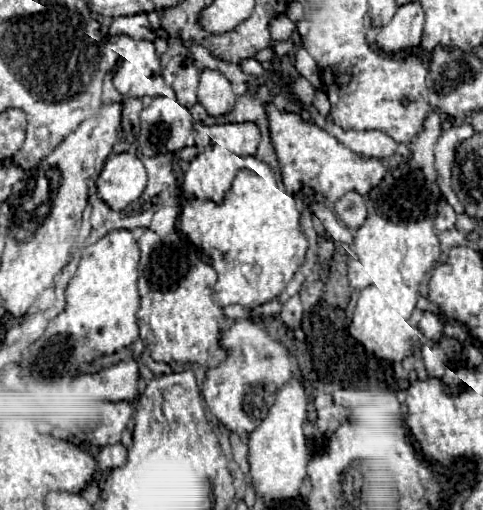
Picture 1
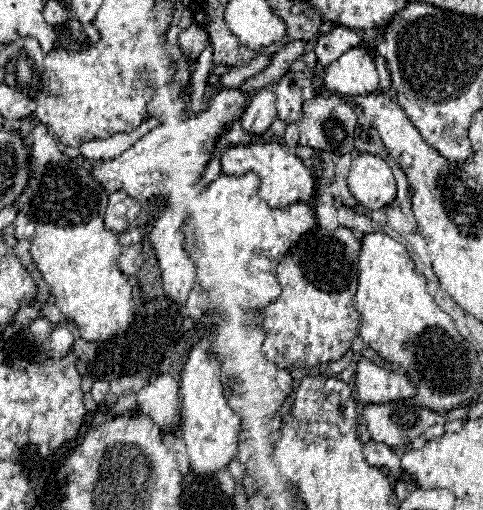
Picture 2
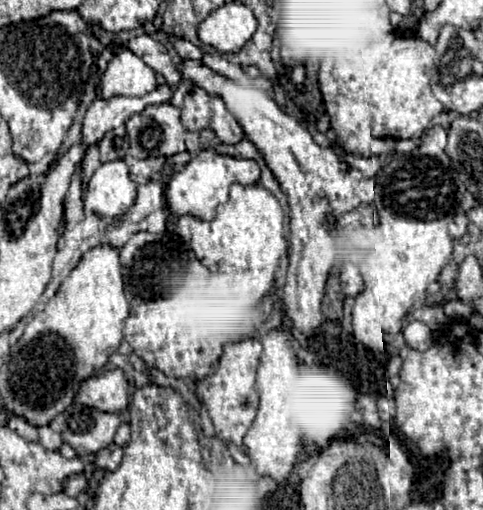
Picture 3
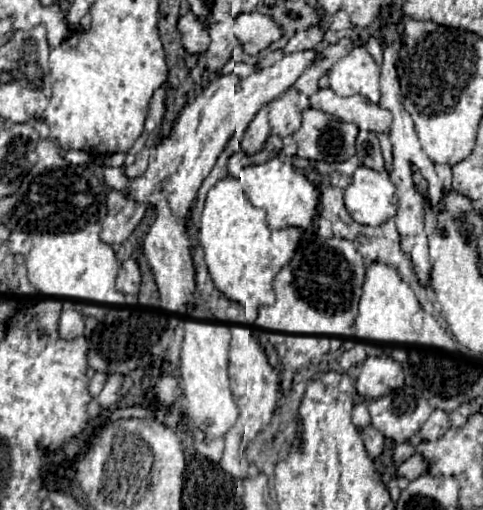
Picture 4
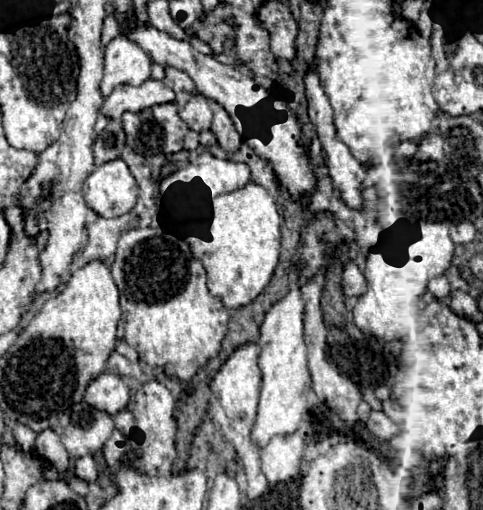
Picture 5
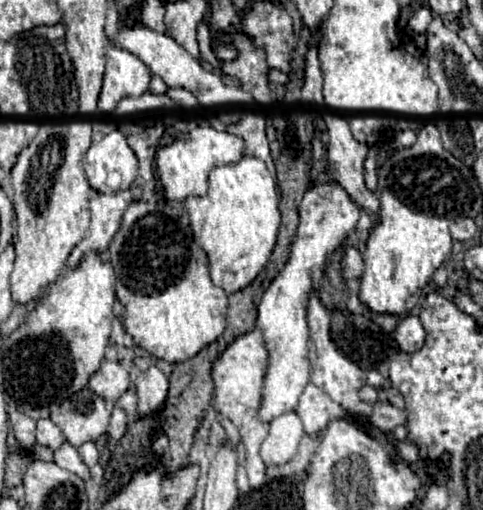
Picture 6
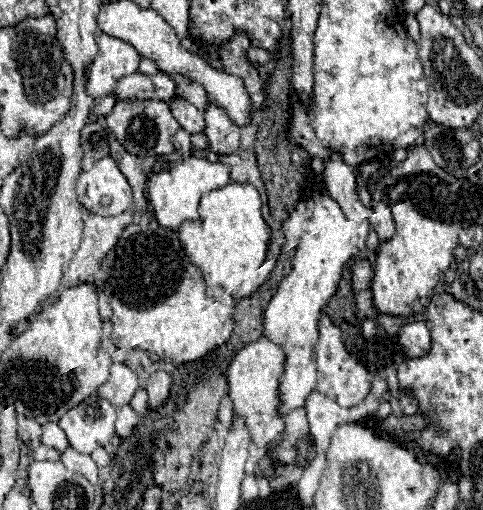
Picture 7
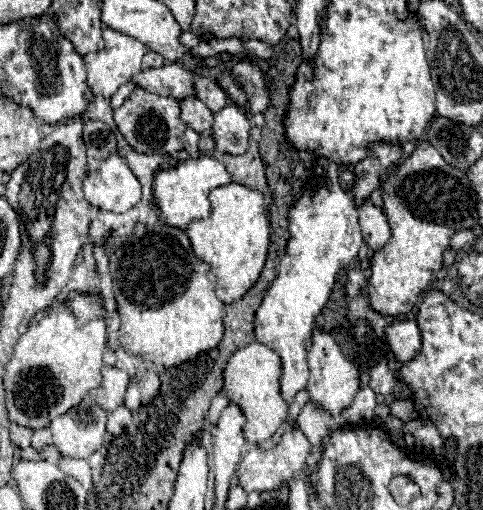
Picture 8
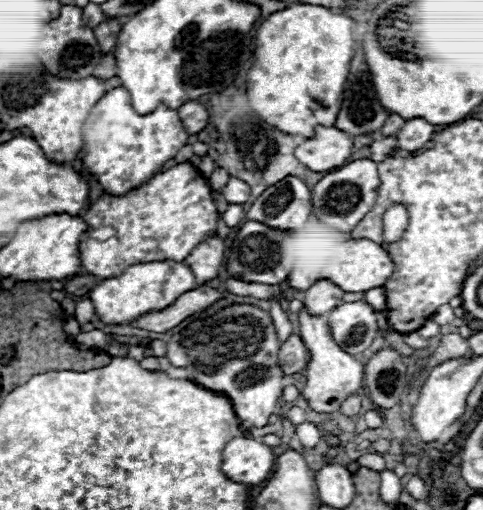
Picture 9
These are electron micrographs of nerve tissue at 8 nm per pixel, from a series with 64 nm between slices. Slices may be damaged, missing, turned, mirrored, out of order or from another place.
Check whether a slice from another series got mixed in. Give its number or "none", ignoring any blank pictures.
9

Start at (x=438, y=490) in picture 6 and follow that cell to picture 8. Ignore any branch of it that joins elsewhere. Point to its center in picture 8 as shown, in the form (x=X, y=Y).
(x=446, y=493)

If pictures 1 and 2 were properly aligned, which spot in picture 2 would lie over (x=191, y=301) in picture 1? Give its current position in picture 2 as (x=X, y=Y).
(x=301, y=299)

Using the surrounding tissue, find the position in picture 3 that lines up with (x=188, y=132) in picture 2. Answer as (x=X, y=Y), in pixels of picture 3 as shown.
(x=295, y=137)

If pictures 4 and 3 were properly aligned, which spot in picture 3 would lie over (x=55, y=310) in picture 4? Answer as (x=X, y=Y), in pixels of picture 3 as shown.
(x=429, y=321)

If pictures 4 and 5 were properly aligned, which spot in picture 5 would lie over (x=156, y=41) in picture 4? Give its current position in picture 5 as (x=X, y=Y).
(x=326, y=50)

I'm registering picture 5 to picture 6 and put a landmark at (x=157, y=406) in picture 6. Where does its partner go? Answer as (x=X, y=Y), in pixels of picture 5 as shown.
(x=157, y=421)

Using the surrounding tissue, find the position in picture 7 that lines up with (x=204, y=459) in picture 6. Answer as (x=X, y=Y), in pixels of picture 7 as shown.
(x=212, y=464)

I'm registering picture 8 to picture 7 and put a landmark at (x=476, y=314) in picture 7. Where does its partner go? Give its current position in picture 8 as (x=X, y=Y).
(x=468, y=317)

